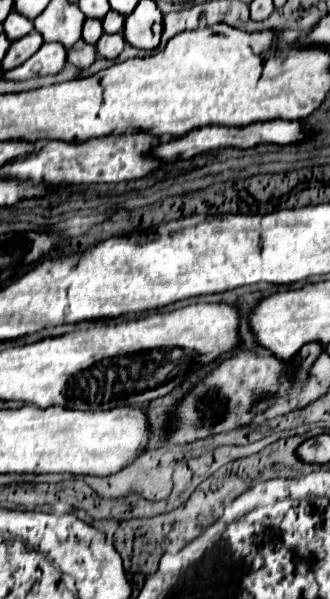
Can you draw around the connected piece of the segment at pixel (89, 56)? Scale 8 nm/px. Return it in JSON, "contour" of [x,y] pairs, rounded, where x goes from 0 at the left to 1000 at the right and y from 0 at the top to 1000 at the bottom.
{"contour":[[[236,67],[206,83],[206,104],[230,114],[267,114],[291,100],[291,80],[279,73],[261,73],[255,67]]]}

